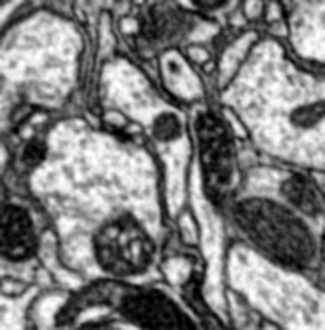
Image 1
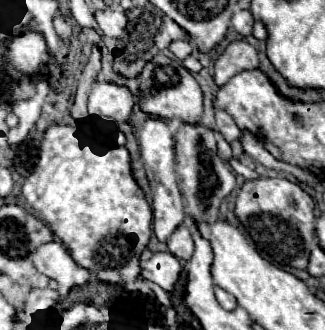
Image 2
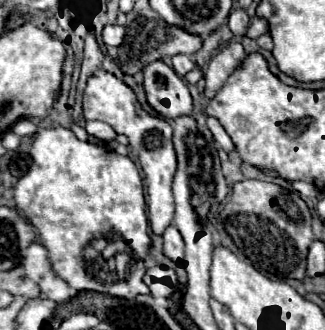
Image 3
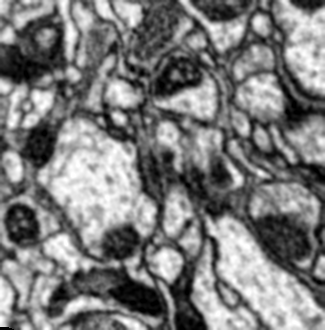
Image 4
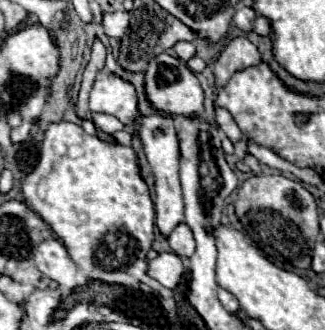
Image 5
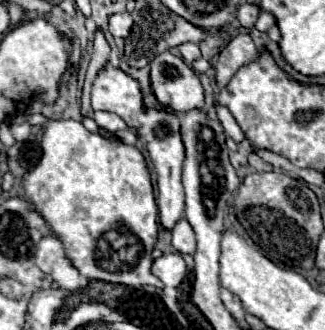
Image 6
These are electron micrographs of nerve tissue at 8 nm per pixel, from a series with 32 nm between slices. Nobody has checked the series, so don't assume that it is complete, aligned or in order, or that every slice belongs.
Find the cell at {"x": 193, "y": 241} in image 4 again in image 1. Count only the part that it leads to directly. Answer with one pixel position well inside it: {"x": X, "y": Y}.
{"x": 188, "y": 228}

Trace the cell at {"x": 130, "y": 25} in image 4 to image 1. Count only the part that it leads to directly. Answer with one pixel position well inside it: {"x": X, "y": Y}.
{"x": 129, "y": 26}

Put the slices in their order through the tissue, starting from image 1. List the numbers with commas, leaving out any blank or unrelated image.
1, 3, 6, 5, 2, 4

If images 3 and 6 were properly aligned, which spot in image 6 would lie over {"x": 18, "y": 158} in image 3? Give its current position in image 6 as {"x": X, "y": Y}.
{"x": 30, "y": 148}

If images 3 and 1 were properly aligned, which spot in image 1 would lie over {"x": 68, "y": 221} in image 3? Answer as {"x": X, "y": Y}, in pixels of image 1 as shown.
{"x": 80, "y": 211}

